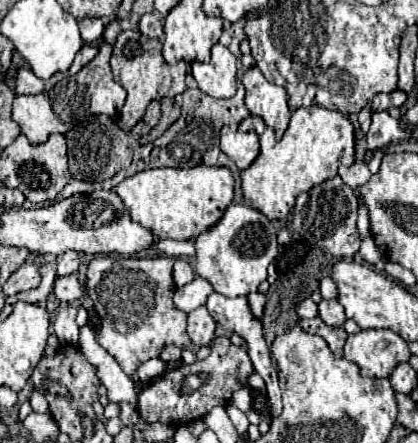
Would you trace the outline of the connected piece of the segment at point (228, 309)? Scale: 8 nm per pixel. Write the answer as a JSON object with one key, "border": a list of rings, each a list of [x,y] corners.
{"border":[[[212,293],[206,301],[206,309],[210,311],[210,315],[216,319],[216,323],[220,323],[222,327],[226,327],[228,331],[232,333],[238,333],[240,337],[246,339],[246,345],[248,345],[248,355],[252,359],[252,365],[254,365],[254,371],[266,381],[266,389],[268,389],[268,399],[270,399],[270,407],[272,407],[272,415],[278,415],[280,413],[280,407],[282,407],[282,399],[280,399],[280,389],[278,389],[278,375],[276,375],[276,369],[272,367],[270,363],[270,351],[268,351],[268,345],[262,337],[262,323],[258,319],[252,317],[252,311],[248,307],[248,301],[246,297],[236,297],[236,299],[230,299],[230,297],[224,297],[220,293]]]}

